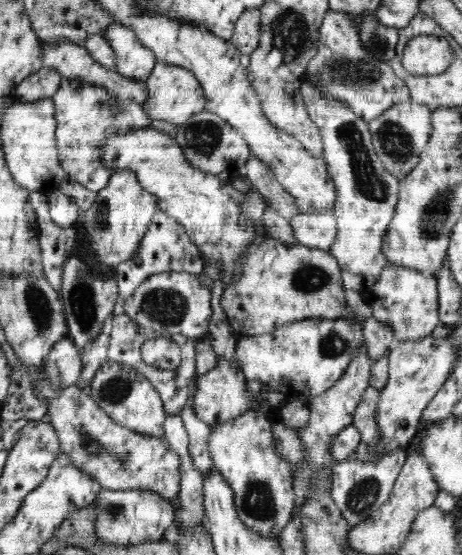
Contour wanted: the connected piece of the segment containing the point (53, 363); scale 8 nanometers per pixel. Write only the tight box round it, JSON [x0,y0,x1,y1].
[44,337,82,389]

